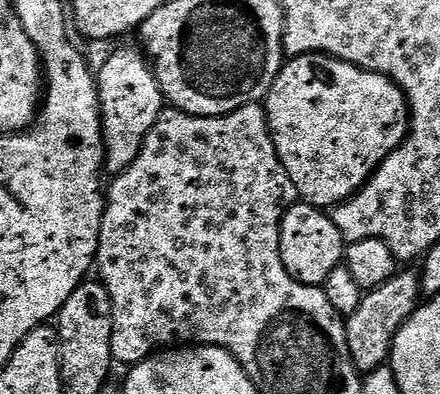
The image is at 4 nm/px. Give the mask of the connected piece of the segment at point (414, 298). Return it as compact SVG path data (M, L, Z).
M406 270L398 271L392 278L388 278L388 282L369 289L363 295L360 306L356 306L356 310L345 317L348 346L358 364L359 372L369 374L389 361L396 334L407 318L420 307L423 296L421 275L417 271Z

